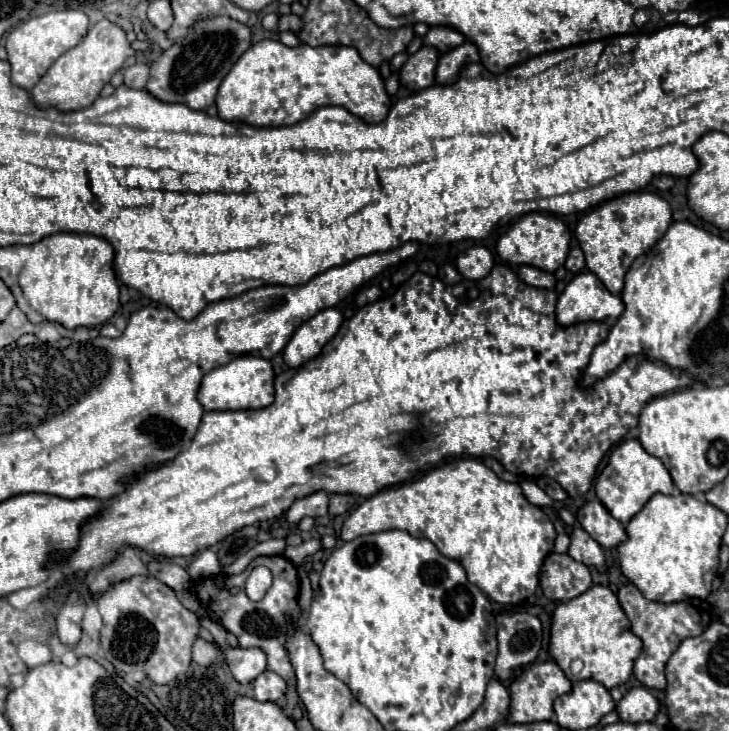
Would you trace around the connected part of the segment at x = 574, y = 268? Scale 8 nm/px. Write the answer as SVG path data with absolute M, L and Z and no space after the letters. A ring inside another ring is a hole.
M574 247L570 253L568 253L568 259L566 259L566 269L572 271L572 273L580 273L584 271L586 263L584 263L584 257L582 257L582 249L580 247Z

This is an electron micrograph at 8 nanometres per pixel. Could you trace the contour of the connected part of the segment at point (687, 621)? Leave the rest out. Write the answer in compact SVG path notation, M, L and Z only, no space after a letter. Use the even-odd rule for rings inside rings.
M626 583L624 587L620 587L618 591L618 601L620 607L624 609L632 633L636 637L642 639L642 653L634 663L634 677L644 683L648 689L652 691L662 691L666 687L666 677L664 677L664 667L666 661L670 659L670 655L678 649L678 645L686 639L686 637L698 637L702 635L702 623L704 627L708 627L710 619L710 605L706 601L700 599L688 599L688 601L680 601L680 603L656 603L656 601L648 601L632 583Z

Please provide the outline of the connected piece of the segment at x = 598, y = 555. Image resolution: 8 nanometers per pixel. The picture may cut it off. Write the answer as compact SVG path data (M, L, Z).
M582 527L572 529L568 555L574 561L580 561L580 563L584 563L588 567L598 567L598 569L604 571L604 553L602 553L602 547Z

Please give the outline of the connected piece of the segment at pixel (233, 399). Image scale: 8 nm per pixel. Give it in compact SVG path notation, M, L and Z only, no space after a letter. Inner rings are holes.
M242 355L224 367L212 369L202 377L198 389L198 403L206 411L236 411L236 409L262 409L274 401L274 371L268 359Z

